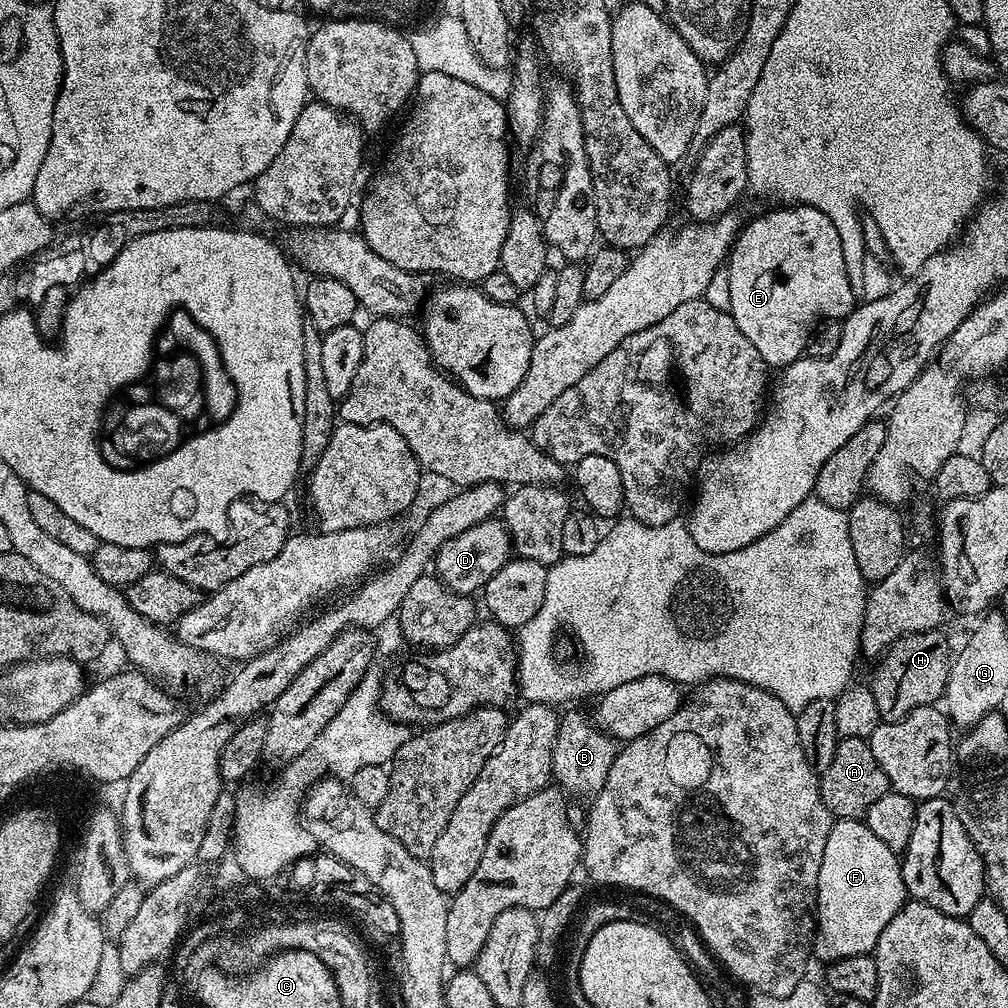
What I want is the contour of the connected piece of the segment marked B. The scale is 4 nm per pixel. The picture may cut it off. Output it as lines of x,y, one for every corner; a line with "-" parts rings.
584,712
563,713
560,716
558,734
554,738
552,751
553,781
569,797
595,798
606,782
606,774
610,774
610,766
614,762
617,751
617,741
601,730
589,713
588,716

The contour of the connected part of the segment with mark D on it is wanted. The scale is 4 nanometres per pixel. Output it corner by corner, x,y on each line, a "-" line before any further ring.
493,518
478,522
478,526
470,526
470,530
462,530
462,534
443,544
434,561
434,572
450,590
472,596
479,593
484,584
490,582
498,570
502,570
502,566
506,566
513,552
512,535
508,533
508,527
503,519

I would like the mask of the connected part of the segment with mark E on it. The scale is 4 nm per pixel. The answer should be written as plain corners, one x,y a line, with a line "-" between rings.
805,204
784,207
788,208
776,208
773,212
762,213
749,224
747,221
726,261
730,274
728,311
732,313
738,330
750,338
750,343
772,370
783,370
801,359
817,325
843,321
858,304
858,294
850,286
846,274
846,258
842,258
842,238
838,238
834,222
830,222
822,210
814,210

